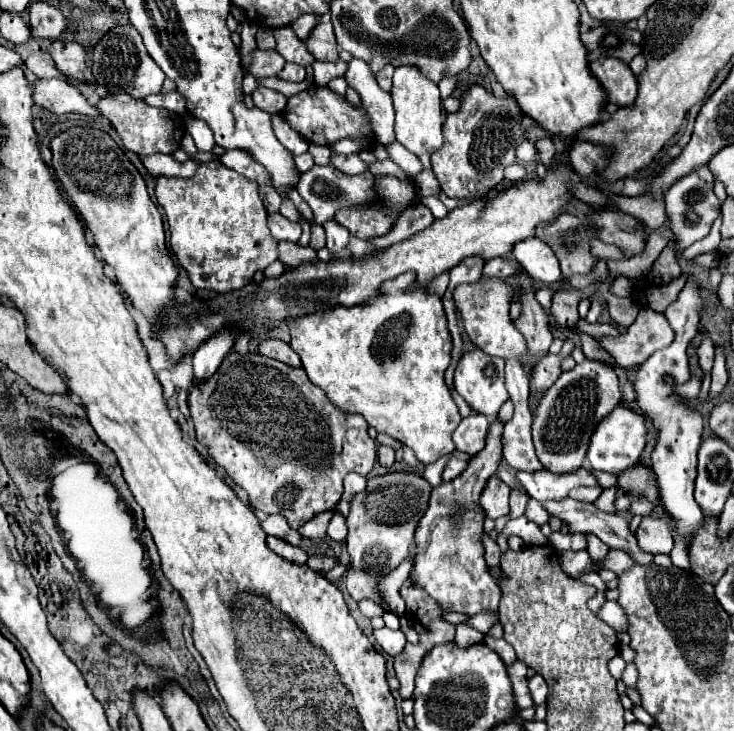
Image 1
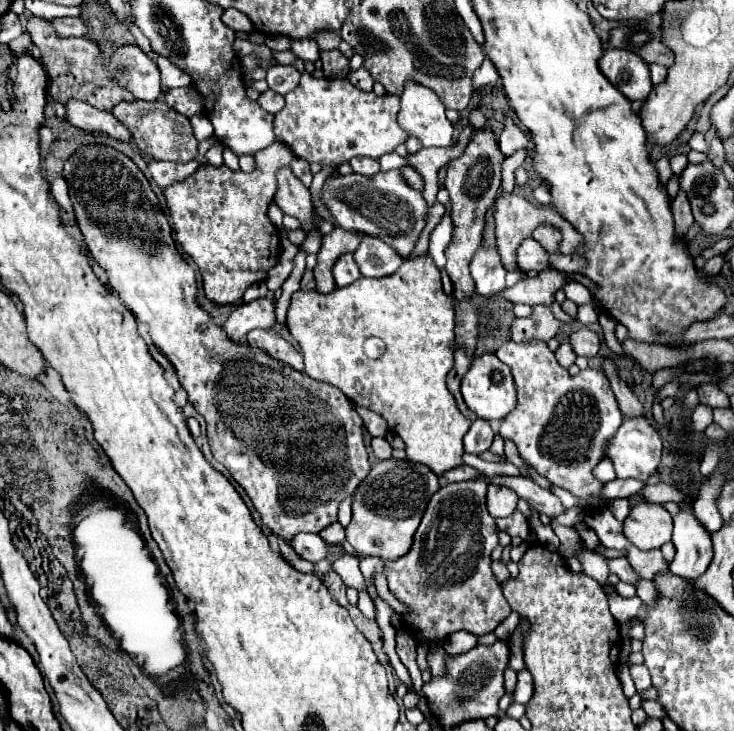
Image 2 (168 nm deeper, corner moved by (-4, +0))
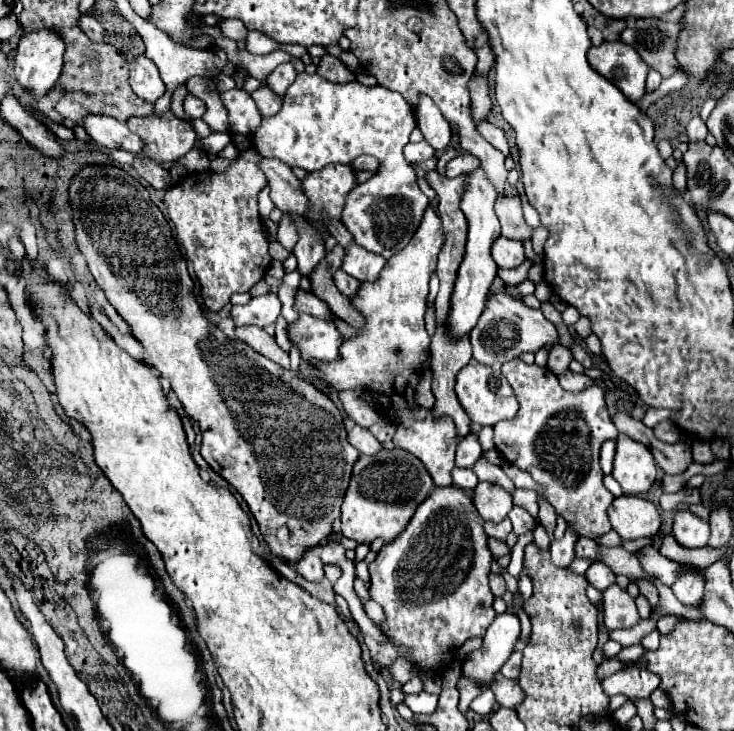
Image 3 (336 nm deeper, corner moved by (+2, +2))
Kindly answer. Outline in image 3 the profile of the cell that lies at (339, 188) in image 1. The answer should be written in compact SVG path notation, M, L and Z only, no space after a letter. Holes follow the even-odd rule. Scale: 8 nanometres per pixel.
M300 73L296 81L288 87L280 113L276 113L274 117L262 119L258 131L252 135L252 145L262 157L276 157L282 163L290 167L302 167L304 171L316 171L330 163L352 163L360 155L378 157L382 163L378 169L378 175L358 185L354 191L350 191L346 199L346 207L342 211L342 221L346 229L354 235L354 241L360 247L388 259L408 245L428 207L428 197L420 191L414 169L406 163L402 155L402 149L408 143L408 137L414 127L416 127L416 119L414 119L412 107L404 101L402 95L386 87L380 87L380 85L366 87L366 85L360 85L358 81L338 85L322 79L316 73L314 75Z

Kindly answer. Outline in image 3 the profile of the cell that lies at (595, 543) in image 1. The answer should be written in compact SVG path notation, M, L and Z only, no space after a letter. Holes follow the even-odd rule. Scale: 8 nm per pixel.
M642 579L642 581L638 581L638 585L640 585L640 593L648 599L648 603L650 603L650 607L652 609L656 609L660 603L660 595L658 595L658 589L650 583L650 581L646 581L646 579Z

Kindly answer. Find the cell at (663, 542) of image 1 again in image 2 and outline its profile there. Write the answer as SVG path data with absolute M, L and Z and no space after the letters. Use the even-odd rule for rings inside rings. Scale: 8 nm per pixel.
M640 503L626 517L624 535L642 551L660 549L672 537L672 517L662 505Z

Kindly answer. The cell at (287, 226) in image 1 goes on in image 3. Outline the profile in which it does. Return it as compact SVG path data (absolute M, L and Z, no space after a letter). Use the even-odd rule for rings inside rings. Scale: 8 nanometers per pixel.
M284 215L278 223L278 243L282 243L284 249L292 251L296 241L298 241L298 231L294 227L294 221L288 215Z

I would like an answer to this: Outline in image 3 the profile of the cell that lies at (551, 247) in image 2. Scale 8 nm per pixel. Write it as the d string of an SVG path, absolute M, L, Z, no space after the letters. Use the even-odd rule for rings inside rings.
M498 195L496 203L494 203L494 211L498 215L500 221L500 233L508 239L516 239L516 241L524 241L532 237L532 229L526 227L524 217L522 217L522 203L520 197L504 197Z

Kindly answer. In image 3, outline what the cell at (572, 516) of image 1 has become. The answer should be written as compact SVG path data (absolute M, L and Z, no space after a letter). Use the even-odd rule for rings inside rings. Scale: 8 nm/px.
M480 457L480 459L478 459L478 463L476 463L472 469L474 469L474 473L476 473L476 477L478 477L480 481L496 483L496 485L504 487L506 491L512 491L512 489L514 489L514 483L504 475L504 471L502 471L500 467L496 467L496 465L488 463L484 457Z

